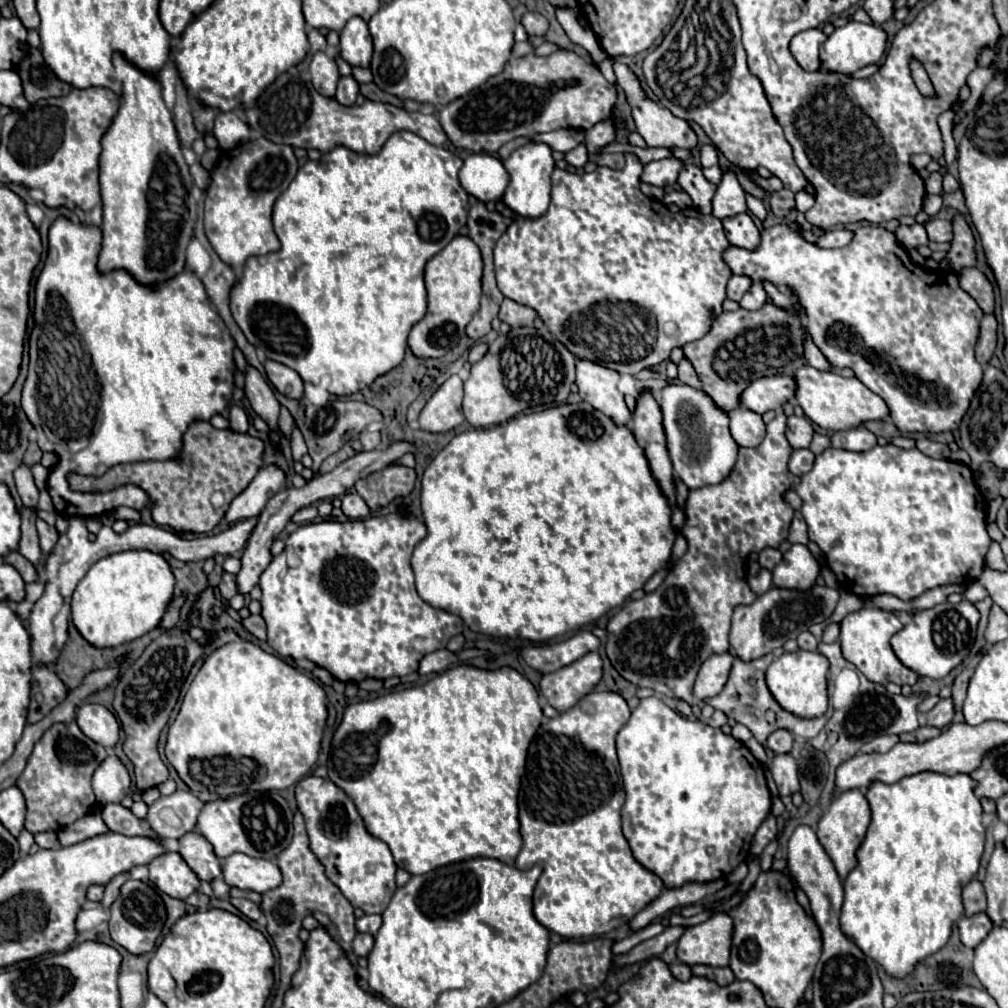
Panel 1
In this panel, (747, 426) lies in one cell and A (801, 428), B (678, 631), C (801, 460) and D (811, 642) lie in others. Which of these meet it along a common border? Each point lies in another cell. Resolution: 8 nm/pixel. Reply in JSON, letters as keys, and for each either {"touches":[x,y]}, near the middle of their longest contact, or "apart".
{"A":"apart","B":{"touches":[759,443]},"C":"apart","D":"apart"}

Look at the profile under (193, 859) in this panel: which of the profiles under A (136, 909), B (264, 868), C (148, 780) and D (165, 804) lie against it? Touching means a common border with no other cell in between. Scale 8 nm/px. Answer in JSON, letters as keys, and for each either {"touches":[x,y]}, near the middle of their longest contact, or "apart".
{"A":"apart","B":{"touches":[221,867]},"C":"apart","D":{"touches":[186,834]}}

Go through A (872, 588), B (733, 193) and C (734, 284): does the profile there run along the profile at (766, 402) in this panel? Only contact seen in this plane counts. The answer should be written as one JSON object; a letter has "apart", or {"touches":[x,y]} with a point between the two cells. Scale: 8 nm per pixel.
{"A":"apart","B":"apart","C":"apart"}

